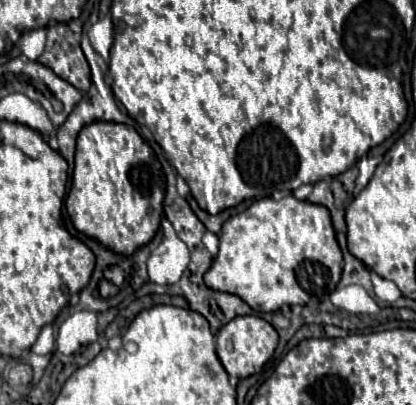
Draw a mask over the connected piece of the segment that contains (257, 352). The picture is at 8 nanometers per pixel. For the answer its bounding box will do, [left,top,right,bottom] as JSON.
[216,316,278,378]

